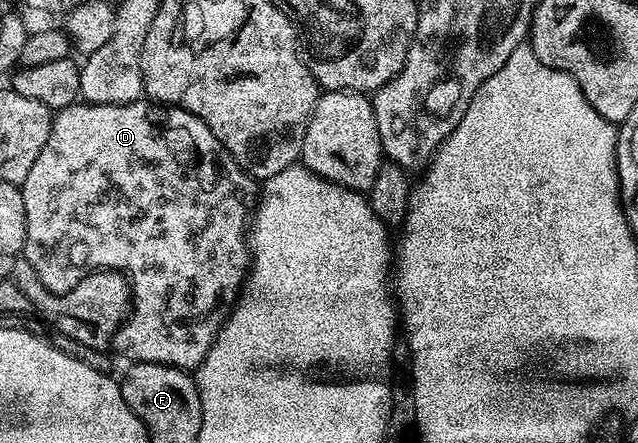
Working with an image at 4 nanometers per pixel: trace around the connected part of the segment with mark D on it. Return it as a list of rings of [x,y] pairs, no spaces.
[[[140,98],[132,104],[76,102],[54,113],[49,138],[45,146],[41,146],[37,162],[33,162],[33,167],[29,169],[29,174],[25,174],[25,182],[21,185],[27,223],[21,256],[29,262],[29,266],[33,266],[33,270],[37,270],[37,278],[41,278],[41,282],[50,292],[73,290],[73,286],[77,286],[77,282],[84,280],[90,272],[118,270],[126,274],[131,281],[133,311],[129,319],[115,331],[114,355],[124,356],[127,362],[153,362],[195,370],[209,354],[219,329],[227,323],[231,309],[235,307],[236,299],[246,281],[249,271],[249,244],[245,239],[245,229],[249,224],[249,213],[257,200],[257,184],[253,177],[223,150],[223,144],[215,137],[207,121],[186,107],[158,108],[157,105],[146,104],[145,101],[146,99]]]

